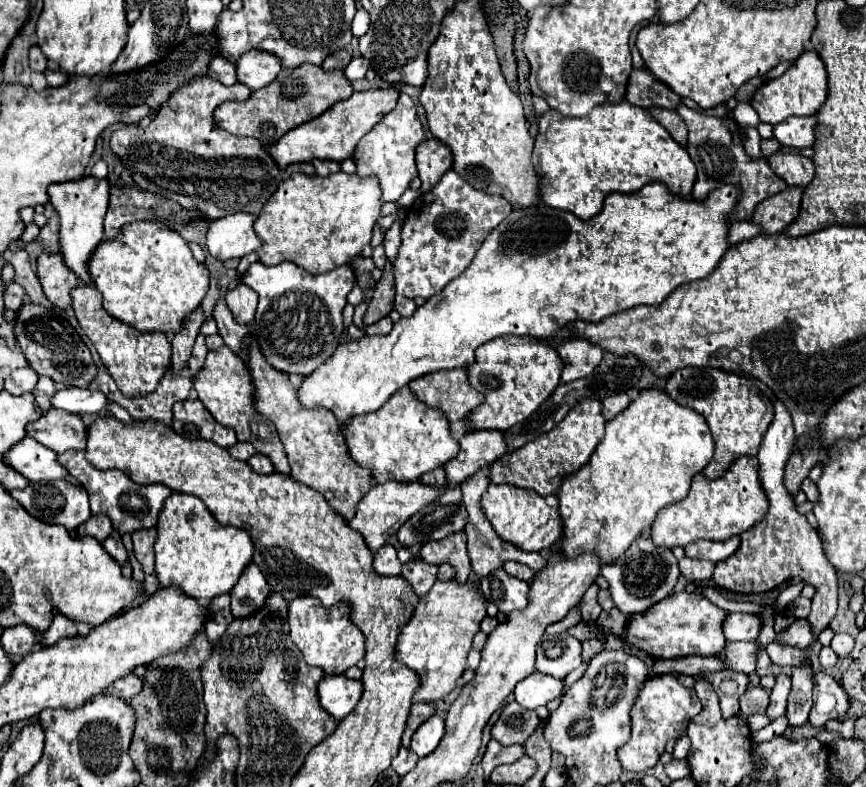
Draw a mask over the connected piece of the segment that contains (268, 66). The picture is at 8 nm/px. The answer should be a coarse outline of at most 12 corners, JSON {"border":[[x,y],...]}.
{"border":[[248,51],[236,61],[238,81],[252,91],[278,75],[278,59]]}

